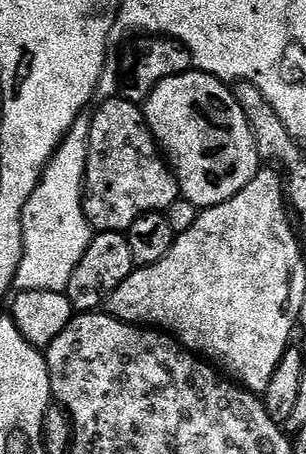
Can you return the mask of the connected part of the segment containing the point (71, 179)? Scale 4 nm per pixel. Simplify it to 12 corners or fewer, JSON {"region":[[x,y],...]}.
{"region":[[78,117],[21,216],[16,288],[64,293],[91,240],[89,117]]}

